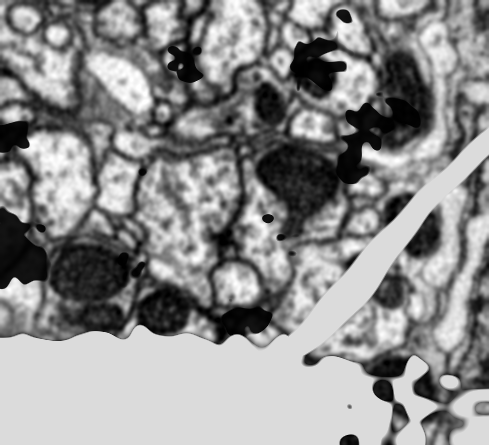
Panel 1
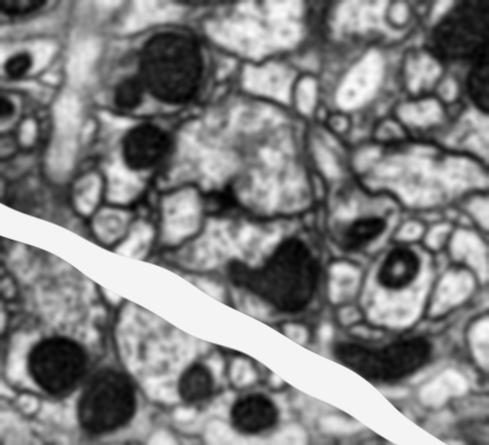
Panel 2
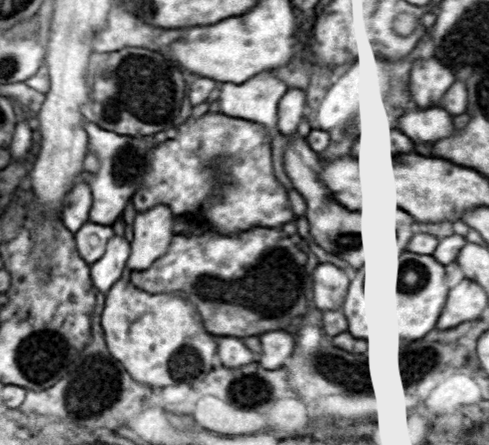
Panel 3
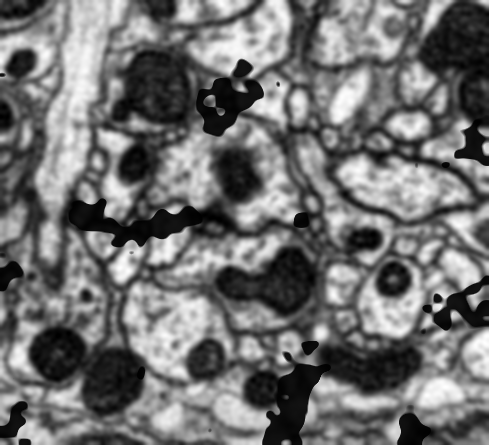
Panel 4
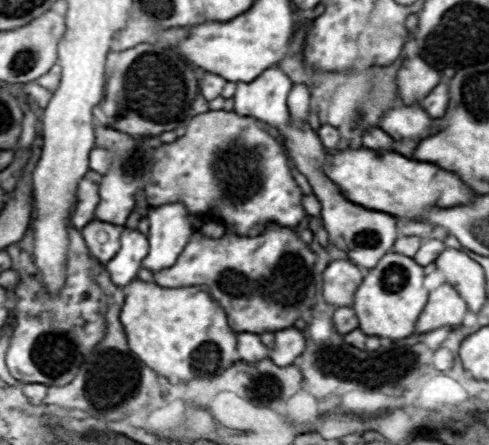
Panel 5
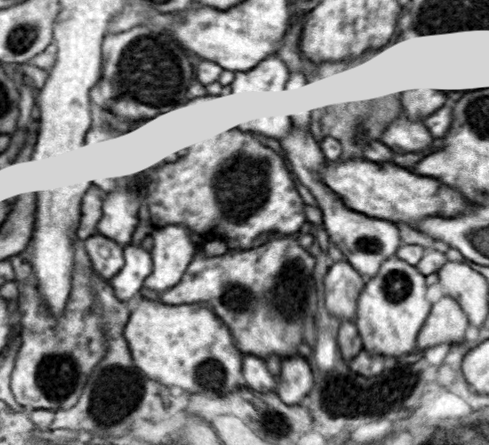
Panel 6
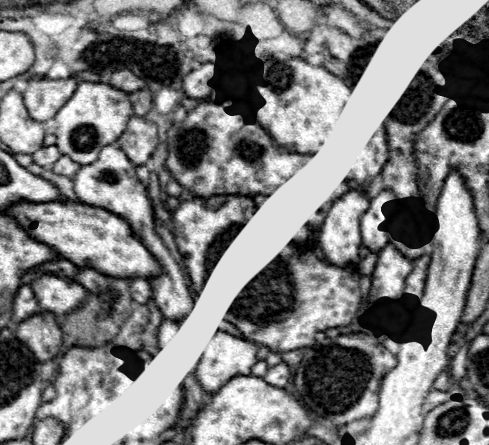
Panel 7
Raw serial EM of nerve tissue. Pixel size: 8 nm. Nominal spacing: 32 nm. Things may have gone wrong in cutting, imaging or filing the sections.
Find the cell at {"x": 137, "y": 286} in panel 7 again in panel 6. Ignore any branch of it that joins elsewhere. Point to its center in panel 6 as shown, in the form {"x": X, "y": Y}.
{"x": 332, "y": 150}

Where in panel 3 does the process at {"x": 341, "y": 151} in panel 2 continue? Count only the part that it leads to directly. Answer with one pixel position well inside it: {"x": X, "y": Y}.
{"x": 351, "y": 236}

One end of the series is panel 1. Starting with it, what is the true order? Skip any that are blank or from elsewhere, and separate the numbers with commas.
1, 2, 3, 4, 5, 6, 7

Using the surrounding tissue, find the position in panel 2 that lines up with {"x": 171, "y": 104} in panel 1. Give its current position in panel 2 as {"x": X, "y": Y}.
{"x": 348, "y": 132}

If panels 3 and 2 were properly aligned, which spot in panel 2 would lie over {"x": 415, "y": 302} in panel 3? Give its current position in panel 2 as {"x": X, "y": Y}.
{"x": 403, "y": 293}

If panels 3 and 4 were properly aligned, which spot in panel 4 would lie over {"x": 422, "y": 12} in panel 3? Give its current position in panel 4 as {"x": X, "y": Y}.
{"x": 409, "y": 14}

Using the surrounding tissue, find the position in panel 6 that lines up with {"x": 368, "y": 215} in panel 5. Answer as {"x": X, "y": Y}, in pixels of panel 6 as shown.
{"x": 370, "y": 223}

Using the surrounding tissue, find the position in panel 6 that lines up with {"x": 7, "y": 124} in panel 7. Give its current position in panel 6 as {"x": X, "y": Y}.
{"x": 476, "y": 292}

